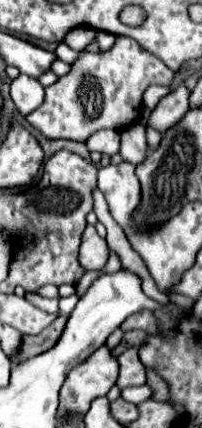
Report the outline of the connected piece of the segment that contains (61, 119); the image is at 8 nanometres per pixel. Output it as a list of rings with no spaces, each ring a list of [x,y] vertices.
[[[115,37],[115,45],[109,51],[103,53],[87,53],[81,51],[81,57],[71,65],[71,73],[65,77],[59,77],[57,83],[45,89],[45,101],[41,107],[37,107],[33,113],[29,113],[25,119],[41,131],[47,139],[71,139],[85,143],[95,131],[101,129],[127,129],[133,123],[137,123],[143,111],[143,93],[149,85],[171,85],[175,73],[163,65],[161,59],[155,59],[143,51],[143,47],[135,45],[131,37]]]

